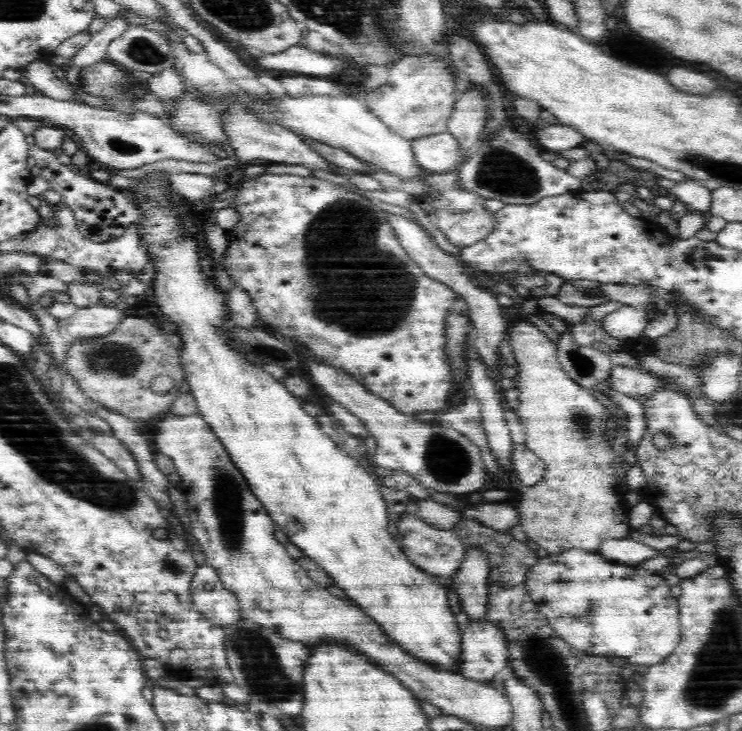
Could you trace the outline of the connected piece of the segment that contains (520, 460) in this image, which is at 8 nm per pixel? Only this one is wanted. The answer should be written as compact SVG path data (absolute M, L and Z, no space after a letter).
M513 443L510 458L516 482L521 486L534 486L546 472L544 461L525 444Z

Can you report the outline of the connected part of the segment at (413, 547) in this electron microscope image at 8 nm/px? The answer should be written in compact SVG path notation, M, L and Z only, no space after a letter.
M408 515L408 518L402 518L398 522L398 544L404 550L404 554L408 556L408 560L412 564L416 564L418 568L430 572L436 576L452 576L457 570L460 570L462 562L466 556L467 549L461 539L454 535L450 529L438 529L434 525L422 522L422 518L417 515Z

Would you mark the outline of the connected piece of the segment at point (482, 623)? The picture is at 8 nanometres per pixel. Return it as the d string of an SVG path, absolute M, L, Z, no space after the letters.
M487 616L470 620L462 634L460 674L468 680L491 683L508 665L508 646L500 624L492 624Z

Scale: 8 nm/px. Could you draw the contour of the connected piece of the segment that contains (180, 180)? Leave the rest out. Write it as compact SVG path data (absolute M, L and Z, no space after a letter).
M175 173L168 174L166 180L172 187L172 192L180 196L183 200L200 200L206 198L208 200L215 197L214 177L206 174L197 173Z

